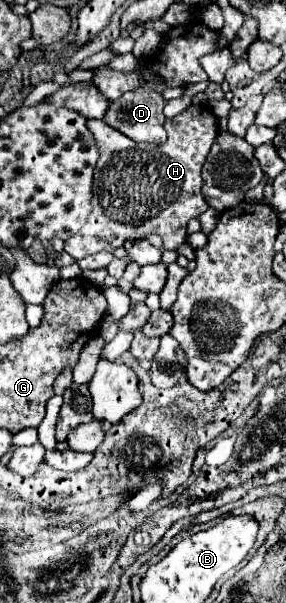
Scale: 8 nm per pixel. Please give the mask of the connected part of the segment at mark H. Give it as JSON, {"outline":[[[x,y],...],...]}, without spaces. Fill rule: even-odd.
{"outline":[[[190,105],[180,115],[166,119],[164,129],[168,133],[168,139],[164,145],[140,145],[136,141],[130,141],[116,129],[108,127],[104,121],[88,119],[88,129],[96,137],[96,147],[100,153],[100,159],[96,161],[96,169],[94,169],[94,179],[92,179],[92,195],[94,195],[92,211],[88,215],[86,225],[80,229],[80,233],[66,241],[64,251],[76,259],[82,259],[102,249],[114,251],[116,247],[124,245],[126,239],[142,239],[152,233],[164,239],[164,249],[180,247],[186,241],[186,223],[208,209],[200,193],[202,189],[200,171],[218,133],[216,115],[210,111],[212,109],[208,105]]]}

